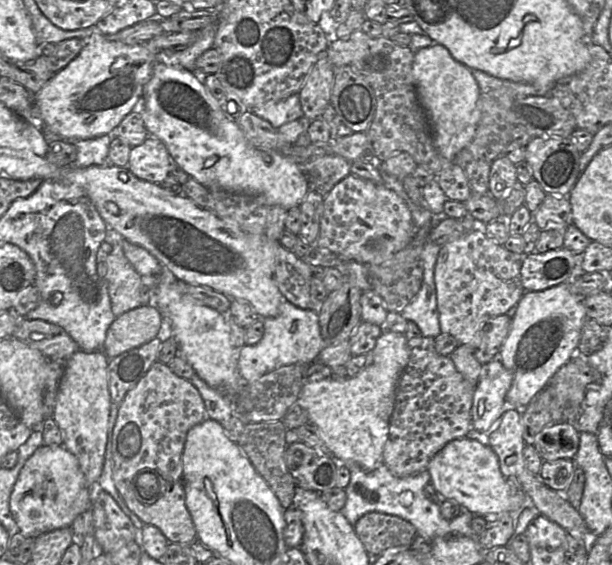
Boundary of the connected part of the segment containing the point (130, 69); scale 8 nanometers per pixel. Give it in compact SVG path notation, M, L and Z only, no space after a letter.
M93 33L85 40L85 46L78 56L55 73L39 92L32 94L41 127L44 126L49 132L68 141L93 139L110 134L125 116L138 108L144 86L150 80L156 62L156 54L144 45L129 45L108 39L101 33Z

